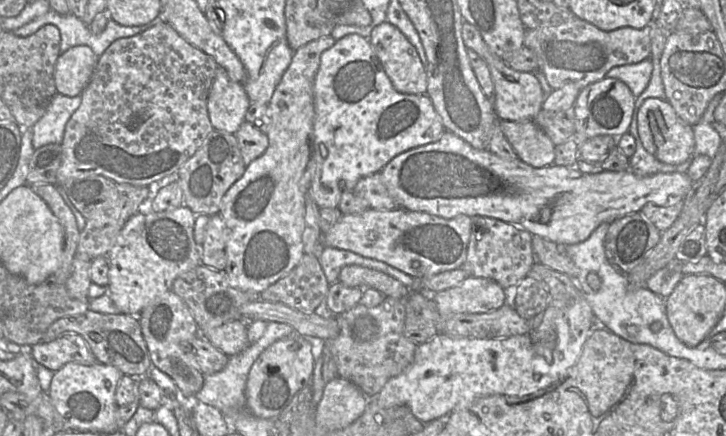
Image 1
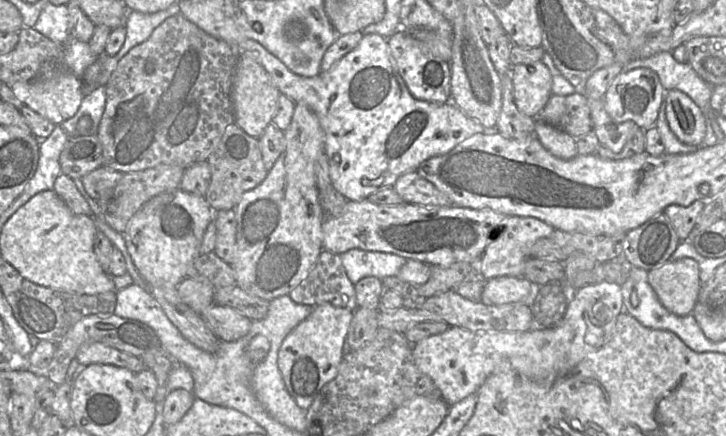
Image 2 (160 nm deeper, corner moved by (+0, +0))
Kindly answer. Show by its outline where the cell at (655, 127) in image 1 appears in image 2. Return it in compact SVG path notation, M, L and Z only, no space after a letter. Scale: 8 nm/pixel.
M667 91L662 107L668 126L679 141L698 145L706 134L706 114L684 92Z

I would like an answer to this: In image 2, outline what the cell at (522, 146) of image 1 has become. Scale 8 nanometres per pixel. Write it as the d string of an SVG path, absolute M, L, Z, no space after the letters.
M541 119L536 121L533 135L546 150L558 158L571 159L577 155L577 139Z

